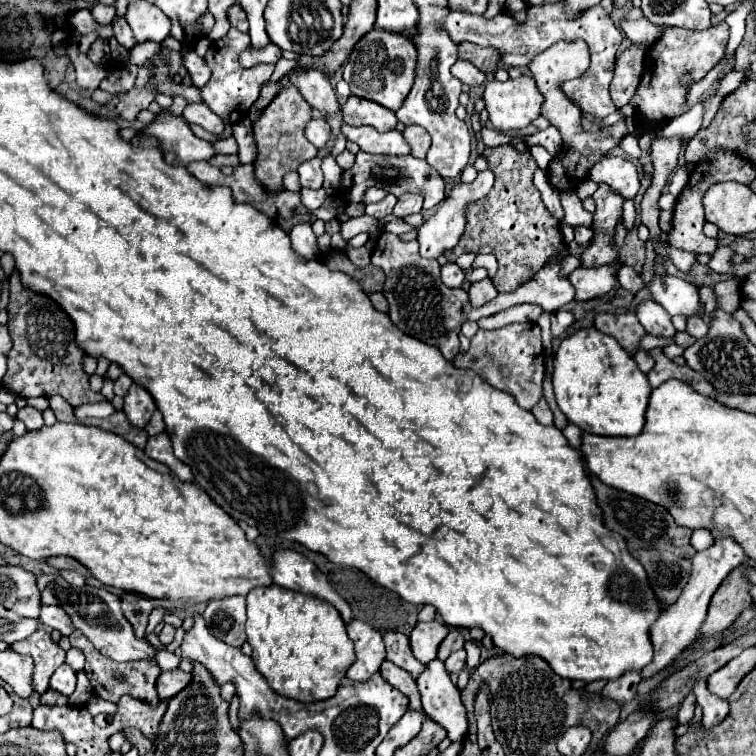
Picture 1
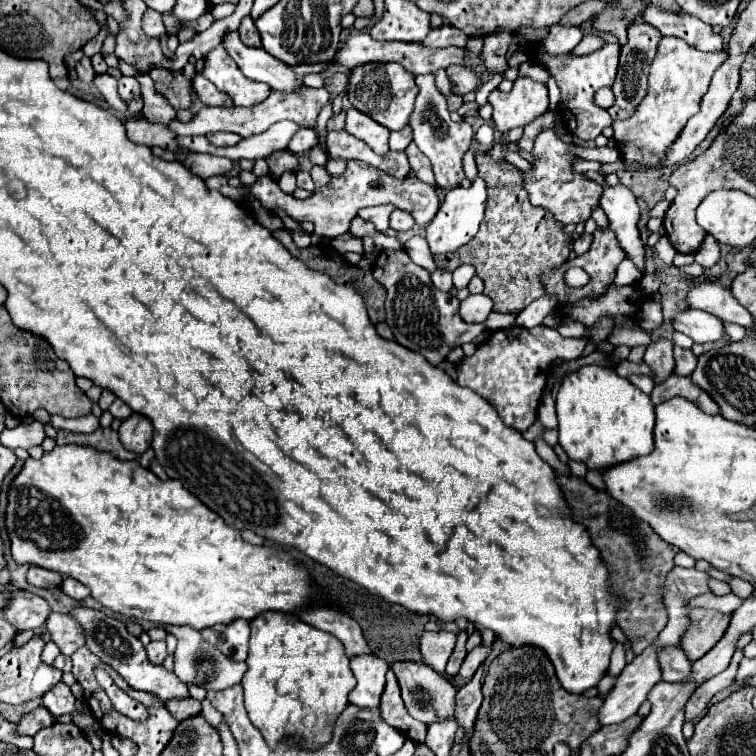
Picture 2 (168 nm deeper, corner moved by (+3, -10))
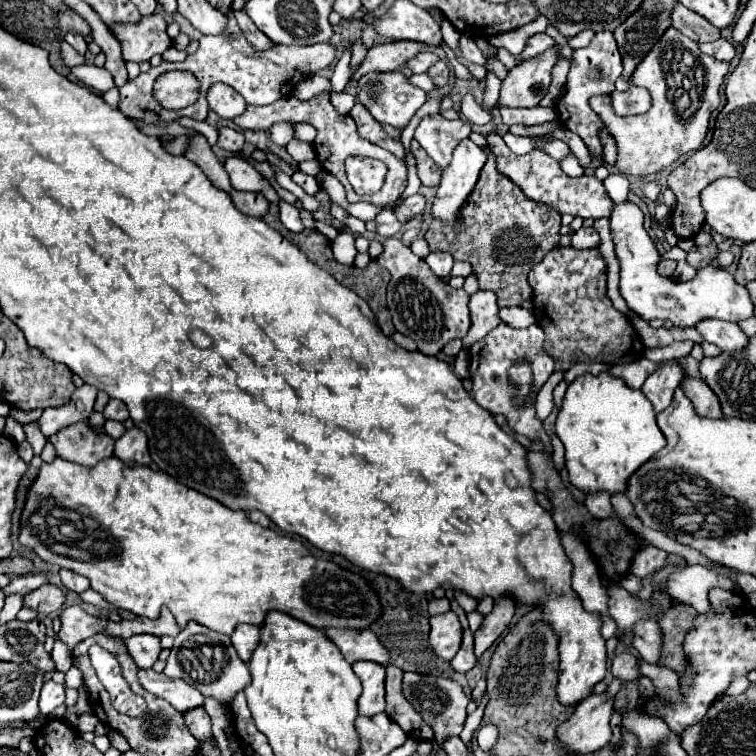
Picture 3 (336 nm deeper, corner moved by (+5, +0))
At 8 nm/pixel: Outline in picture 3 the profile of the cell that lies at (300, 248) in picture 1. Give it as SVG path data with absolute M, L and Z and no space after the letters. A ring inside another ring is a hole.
M281 199L281 203L279 203L279 215L281 215L281 223L283 223L287 229L291 229L291 231L295 231L295 233L299 233L299 231L303 229L303 223L301 223L301 219L299 219L299 209L295 209L291 203L287 203L287 201L283 201L283 199Z

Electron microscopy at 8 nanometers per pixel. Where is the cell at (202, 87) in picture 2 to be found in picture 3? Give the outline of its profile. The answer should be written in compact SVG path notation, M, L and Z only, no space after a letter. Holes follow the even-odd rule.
M223 83L213 85L211 93L207 93L207 99L209 99L211 111L215 111L223 119L239 117L247 106L245 99L239 93L235 93L235 89Z

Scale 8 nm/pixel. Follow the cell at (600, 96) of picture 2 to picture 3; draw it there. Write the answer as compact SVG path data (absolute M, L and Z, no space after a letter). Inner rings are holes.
M669 27L629 77L629 85L645 87L651 93L653 105L647 113L637 117L617 117L609 95L593 96L591 109L603 119L617 141L615 167L619 173L635 177L653 175L673 165L681 155L697 151L707 135L709 115L719 105L719 87L727 71L729 63L707 57L695 41L675 27Z

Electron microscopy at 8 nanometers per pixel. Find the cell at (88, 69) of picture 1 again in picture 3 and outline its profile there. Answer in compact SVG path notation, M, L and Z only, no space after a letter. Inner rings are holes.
M69 31L69 33L65 35L65 41L67 41L71 47L75 47L81 55L87 51L87 43L85 43L85 39L83 39L79 33L75 33L75 31Z

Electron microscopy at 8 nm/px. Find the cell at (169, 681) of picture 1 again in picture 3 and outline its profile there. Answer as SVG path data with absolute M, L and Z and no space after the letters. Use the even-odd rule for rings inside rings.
M193 709L191 713L185 713L183 717L185 717L185 723L193 737L197 737L199 741L209 741L213 737L211 719L205 713L205 709Z

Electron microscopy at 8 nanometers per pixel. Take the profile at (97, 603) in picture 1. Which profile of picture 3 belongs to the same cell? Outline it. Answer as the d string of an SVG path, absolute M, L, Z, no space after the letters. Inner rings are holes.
M139 669L139 683L155 697L169 701L179 713L187 713L191 709L203 707L205 703L205 697L193 685L187 685L185 681L179 679L171 679L165 673Z

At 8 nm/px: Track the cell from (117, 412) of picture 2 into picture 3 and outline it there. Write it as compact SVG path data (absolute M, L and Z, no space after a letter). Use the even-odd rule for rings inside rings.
M111 399L111 401L107 403L103 415L105 415L105 419L113 419L113 421L121 421L121 423L125 423L125 421L129 419L127 407L125 407L121 401L115 401L115 399Z

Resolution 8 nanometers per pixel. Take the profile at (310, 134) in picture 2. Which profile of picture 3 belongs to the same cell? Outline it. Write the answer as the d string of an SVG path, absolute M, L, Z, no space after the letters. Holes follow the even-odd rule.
M279 123L279 125L273 125L269 129L269 135L271 135L271 141L275 145L287 145L291 139L293 139L293 125L291 123Z

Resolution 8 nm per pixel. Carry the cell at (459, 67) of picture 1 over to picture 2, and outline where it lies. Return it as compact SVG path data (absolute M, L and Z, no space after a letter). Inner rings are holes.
M441 69L435 73L435 79L437 79L437 87L441 87L441 91L445 95L453 95L453 81L447 77L447 71Z

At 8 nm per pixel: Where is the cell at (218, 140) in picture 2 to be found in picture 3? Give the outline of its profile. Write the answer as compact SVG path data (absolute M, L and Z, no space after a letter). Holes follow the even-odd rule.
M229 127L219 129L219 141L217 141L217 145L219 145L221 149L231 151L231 153L239 153L241 147L243 147L243 143L245 143L243 133L233 131L233 129L229 129Z

